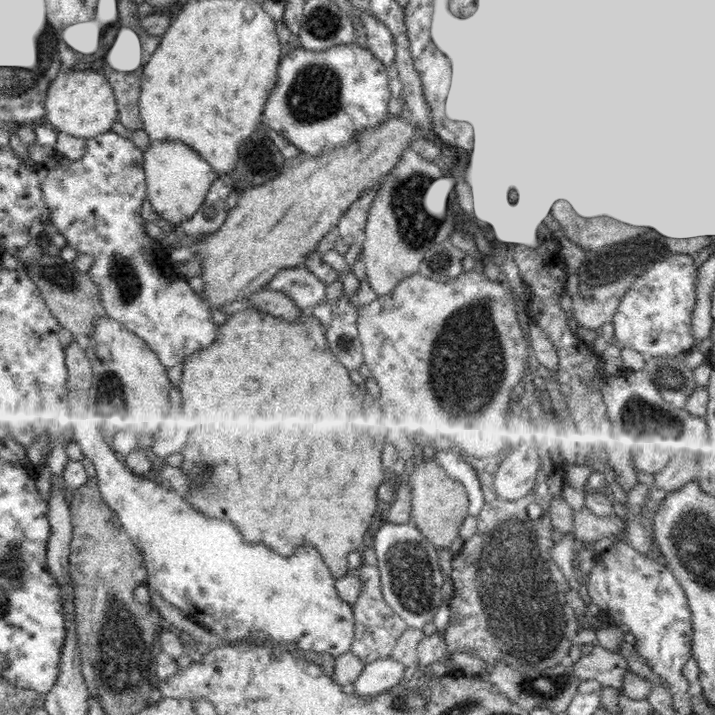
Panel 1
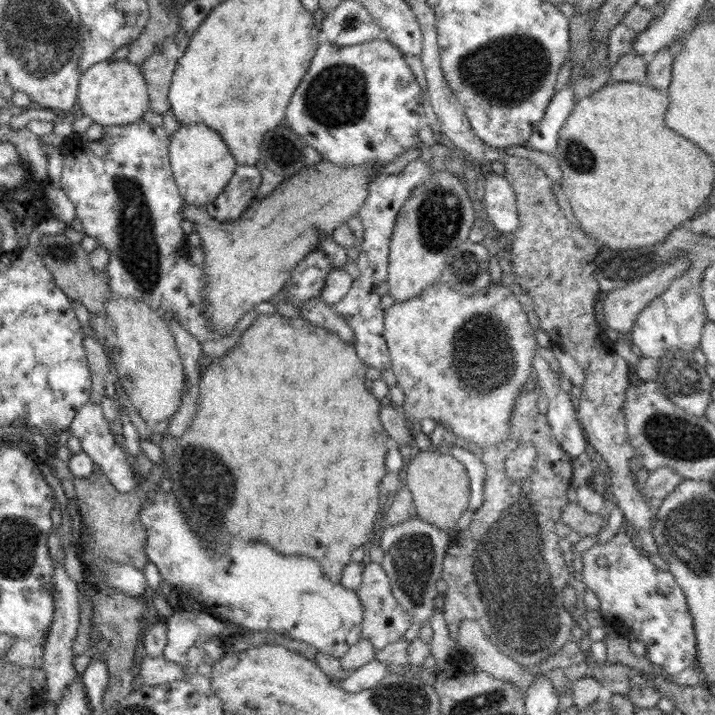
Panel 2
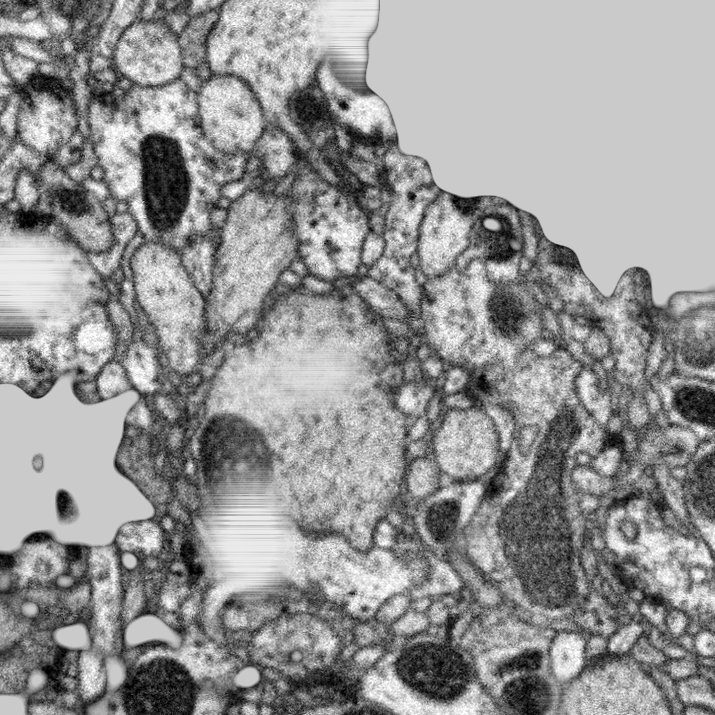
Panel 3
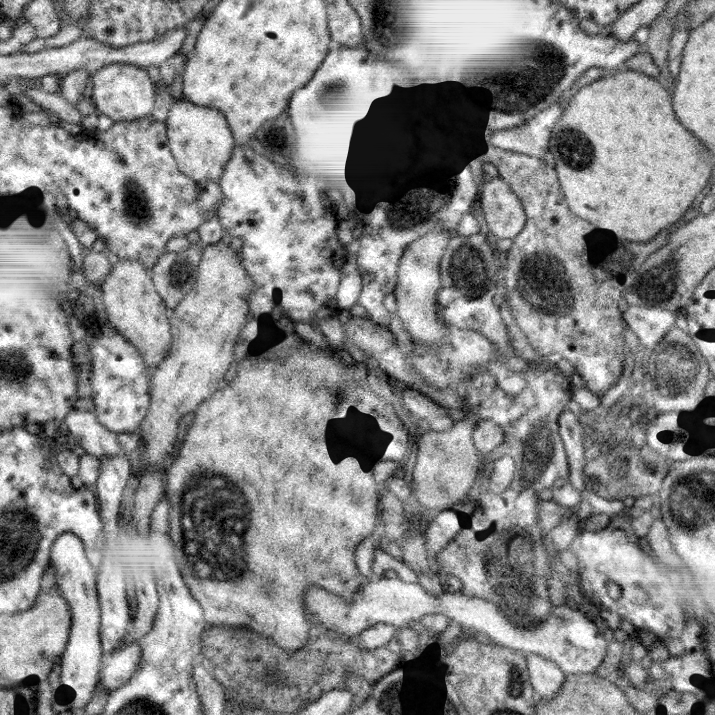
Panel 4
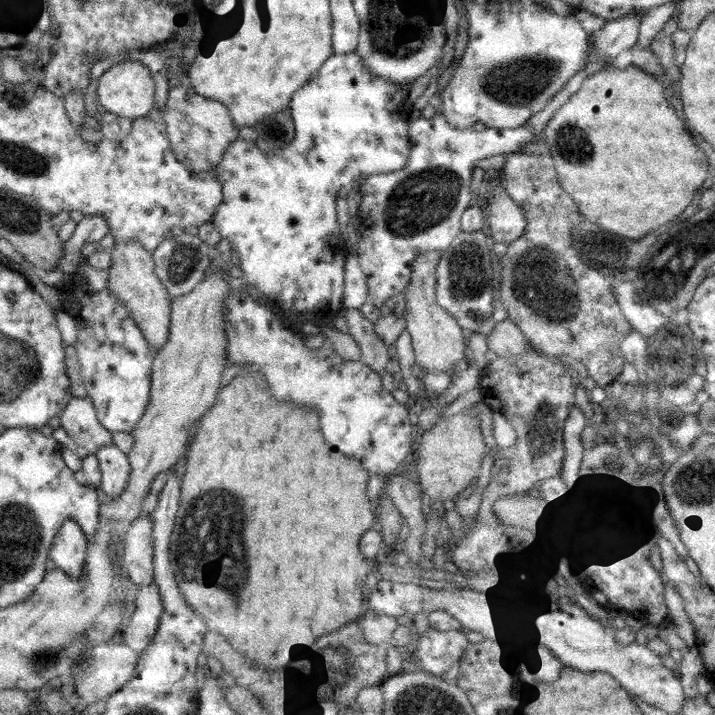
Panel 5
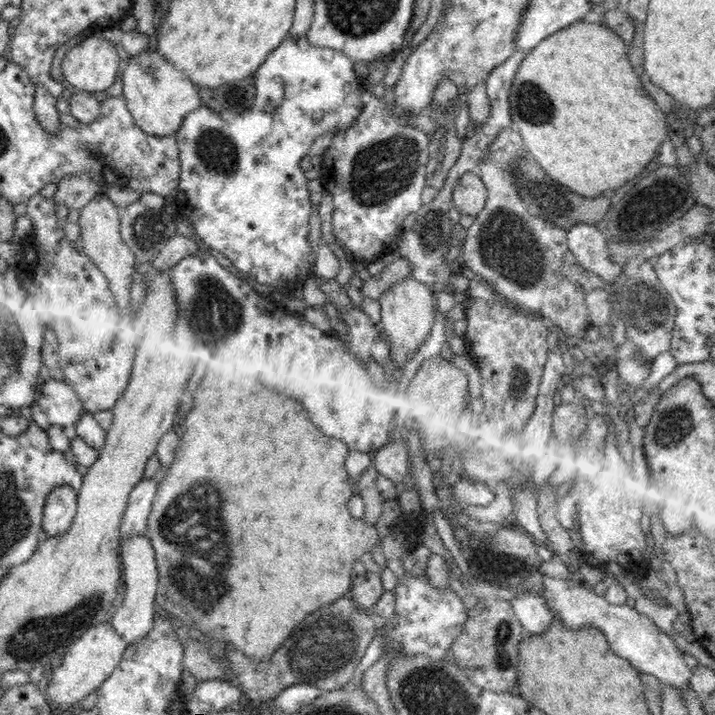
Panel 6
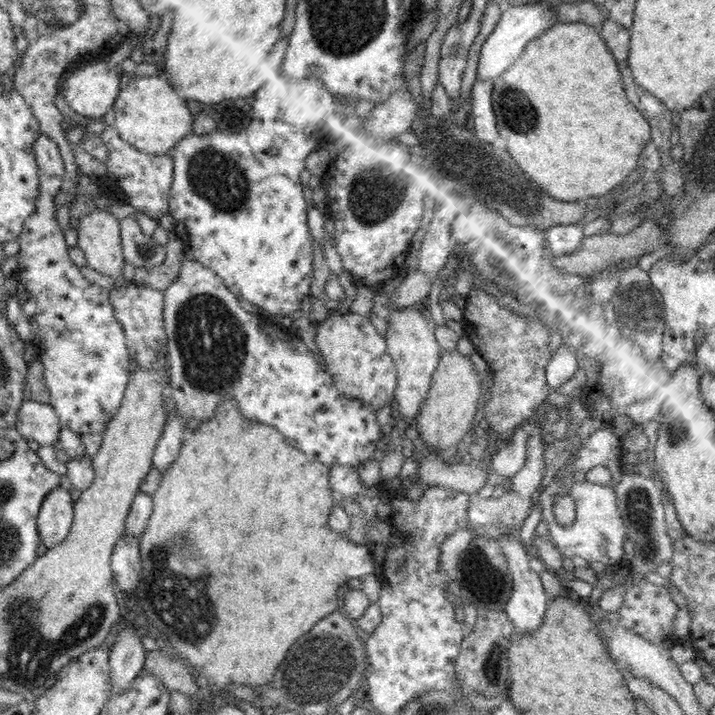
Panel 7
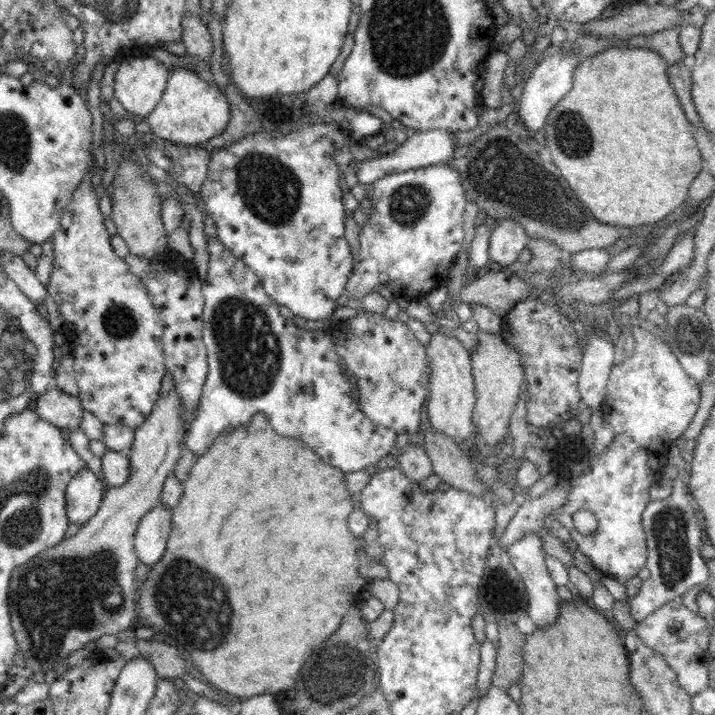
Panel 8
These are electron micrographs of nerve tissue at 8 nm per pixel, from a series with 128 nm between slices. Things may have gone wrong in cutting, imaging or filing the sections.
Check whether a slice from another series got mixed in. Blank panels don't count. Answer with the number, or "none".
none

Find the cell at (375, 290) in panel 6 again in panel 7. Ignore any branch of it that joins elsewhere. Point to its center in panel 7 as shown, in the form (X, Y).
(414, 286)

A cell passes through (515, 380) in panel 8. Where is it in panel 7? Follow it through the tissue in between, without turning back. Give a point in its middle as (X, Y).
(449, 408)

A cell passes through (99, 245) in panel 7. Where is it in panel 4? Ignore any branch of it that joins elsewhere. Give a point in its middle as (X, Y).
(133, 307)

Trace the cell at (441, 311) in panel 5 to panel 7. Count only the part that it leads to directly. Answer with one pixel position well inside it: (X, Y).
(410, 340)

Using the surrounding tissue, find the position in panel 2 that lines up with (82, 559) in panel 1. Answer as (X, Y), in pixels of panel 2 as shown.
(82, 548)

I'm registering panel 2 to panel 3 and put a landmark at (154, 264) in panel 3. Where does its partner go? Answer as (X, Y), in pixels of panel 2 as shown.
(126, 302)

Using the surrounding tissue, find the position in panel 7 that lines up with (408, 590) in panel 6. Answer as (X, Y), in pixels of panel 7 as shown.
(400, 608)

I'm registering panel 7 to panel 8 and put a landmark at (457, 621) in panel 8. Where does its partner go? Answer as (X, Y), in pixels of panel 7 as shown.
(438, 609)

